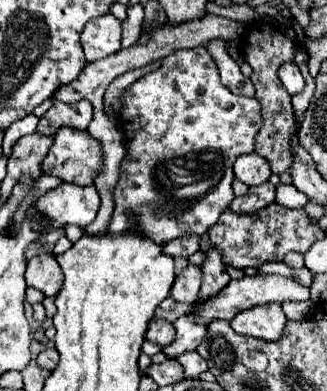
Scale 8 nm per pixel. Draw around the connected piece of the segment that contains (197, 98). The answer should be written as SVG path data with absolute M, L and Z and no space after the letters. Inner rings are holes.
M205 46L177 50L165 56L161 68L133 82L123 98L119 122L127 140L127 156L119 166L119 180L113 188L115 210L107 230L125 232L125 228L129 228L127 216L135 214L139 216L137 228L141 228L149 240L155 240L155 244L165 244L189 232L203 236L235 198L231 190L233 162L239 154L253 152L255 136L261 128L261 106L255 98L235 96L221 84L217 64ZM161 192L171 192L171 196L161 200Z

